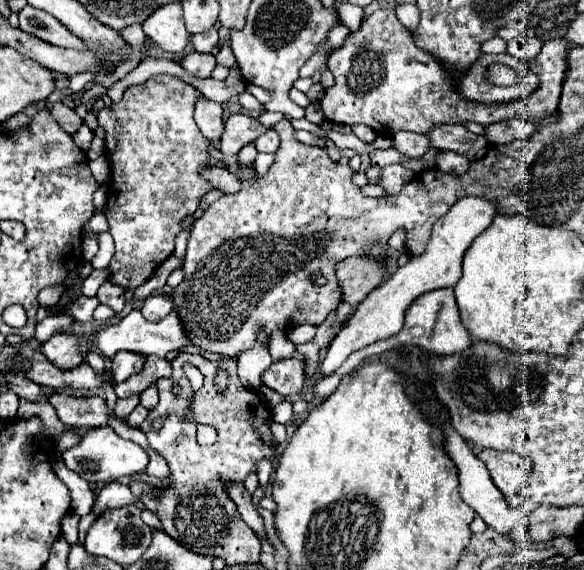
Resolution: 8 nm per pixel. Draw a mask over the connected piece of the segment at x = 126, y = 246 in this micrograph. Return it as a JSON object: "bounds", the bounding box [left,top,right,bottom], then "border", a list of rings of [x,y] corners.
{"bounds":[99,75,209,289],"border":[[[153,75],[141,85],[125,89],[123,99],[113,103],[111,109],[99,111],[99,125],[105,129],[105,149],[111,163],[111,185],[107,189],[105,215],[109,233],[115,239],[115,255],[109,263],[109,279],[123,289],[143,285],[151,273],[173,253],[175,235],[181,231],[181,221],[193,215],[201,197],[209,191],[199,171],[207,167],[209,141],[199,131],[193,119],[195,99],[201,93],[173,75]]]}

